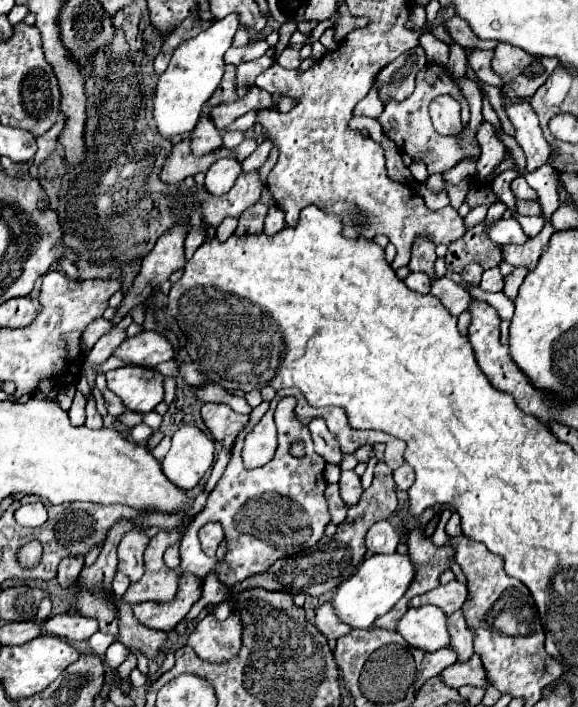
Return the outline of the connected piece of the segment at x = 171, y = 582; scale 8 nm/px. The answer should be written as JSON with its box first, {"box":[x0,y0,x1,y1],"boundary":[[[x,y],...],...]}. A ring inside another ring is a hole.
{"box":[122,516,192,604],"boundary":[[[184,516],[182,524],[174,530],[160,530],[148,544],[144,552],[144,562],[146,562],[146,572],[140,582],[130,584],[126,594],[122,596],[124,602],[128,604],[140,604],[140,602],[158,602],[164,604],[176,596],[178,590],[178,580],[180,572],[174,568],[168,568],[162,560],[166,548],[176,544],[182,534],[186,532],[188,524],[192,522],[190,516]]]}

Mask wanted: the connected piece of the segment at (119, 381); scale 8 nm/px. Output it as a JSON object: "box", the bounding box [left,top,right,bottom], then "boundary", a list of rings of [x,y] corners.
{"box":[106,366,164,412],"boundary":[[[122,366],[106,372],[108,388],[122,398],[124,406],[132,412],[152,412],[164,398],[164,376],[152,368]]]}

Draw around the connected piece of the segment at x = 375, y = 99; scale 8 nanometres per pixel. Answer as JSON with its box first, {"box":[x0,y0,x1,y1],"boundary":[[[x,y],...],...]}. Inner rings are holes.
{"box":[354,82,384,118],"boundary":[[[374,82],[374,86],[370,88],[370,94],[364,100],[360,100],[360,104],[356,104],[354,112],[356,112],[356,116],[378,118],[378,114],[382,112],[382,108],[384,108],[384,104],[382,104],[382,100],[378,96],[378,82]]]}

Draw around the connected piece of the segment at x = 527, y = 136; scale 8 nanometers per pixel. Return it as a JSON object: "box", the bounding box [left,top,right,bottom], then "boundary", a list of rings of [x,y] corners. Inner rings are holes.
{"box":[500,94,550,172],"boundary":[[[500,94],[500,98],[502,98],[504,110],[508,112],[508,118],[514,126],[514,132],[516,132],[514,138],[526,154],[528,170],[532,172],[532,170],[544,166],[550,156],[550,146],[542,136],[538,116],[532,112],[532,106],[526,100],[512,102],[512,100],[508,100],[508,96],[502,96],[502,94]]]}

